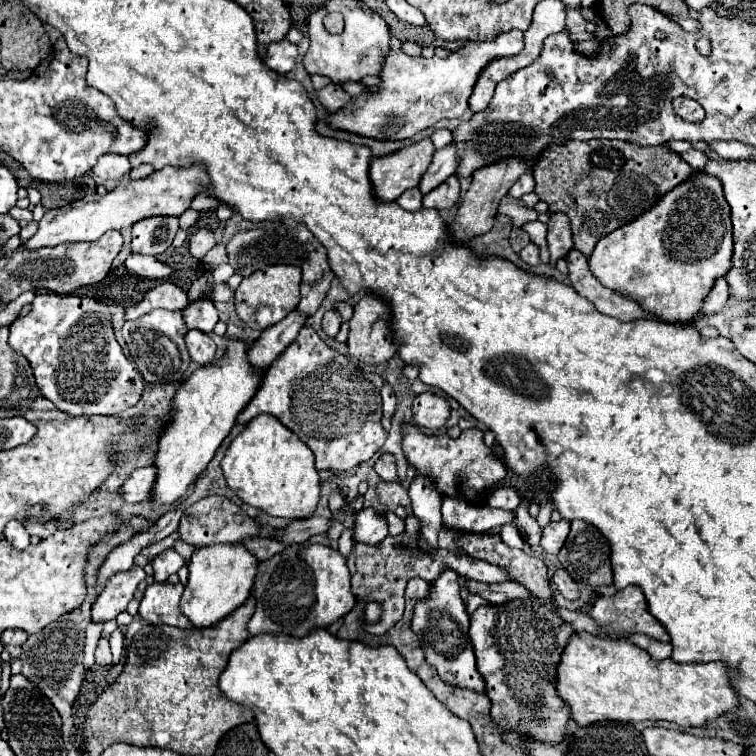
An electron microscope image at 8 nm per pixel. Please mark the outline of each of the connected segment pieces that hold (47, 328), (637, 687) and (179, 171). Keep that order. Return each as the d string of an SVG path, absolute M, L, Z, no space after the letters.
M38 294L34 308L10 324L8 344L30 362L44 398L72 416L118 416L142 396L142 378L114 338L110 312L94 298Z
M576 632L558 666L558 694L572 706L572 718L580 726L604 720L668 720L680 726L708 726L740 704L730 678L730 668L724 662L678 664L672 658L658 662L630 640L614 642Z
M162 168L152 172L144 180L122 180L118 188L108 192L106 196L84 196L74 204L48 210L40 220L38 232L24 242L26 250L40 250L46 246L58 246L64 242L84 242L98 240L108 230L124 230L138 220L150 216L180 216L190 208L192 198L198 194L198 180L206 180L204 168Z

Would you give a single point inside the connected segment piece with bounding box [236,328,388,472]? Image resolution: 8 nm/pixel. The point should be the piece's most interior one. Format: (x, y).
(333, 404)

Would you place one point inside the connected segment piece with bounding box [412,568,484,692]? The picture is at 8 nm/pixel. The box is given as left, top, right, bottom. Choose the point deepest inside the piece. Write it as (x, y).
(442, 623)

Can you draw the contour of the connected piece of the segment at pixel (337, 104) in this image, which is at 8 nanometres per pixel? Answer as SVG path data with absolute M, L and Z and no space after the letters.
M328 84L326 88L318 90L318 98L320 98L322 106L328 108L330 112L342 110L352 100L352 96L342 86L338 86L338 84Z

